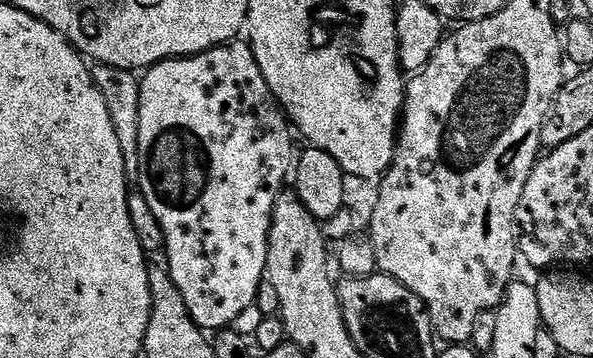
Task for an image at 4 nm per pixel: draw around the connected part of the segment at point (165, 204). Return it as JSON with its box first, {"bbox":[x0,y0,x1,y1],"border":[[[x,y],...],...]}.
{"bbox":[137,42,296,330],"border":[[[231,42],[218,48],[210,48],[207,52],[199,52],[196,56],[164,60],[145,69],[140,83],[140,138],[138,139],[138,171],[137,191],[141,192],[148,202],[148,207],[155,215],[156,221],[163,231],[165,251],[165,267],[170,273],[176,290],[184,297],[184,306],[188,306],[188,314],[195,324],[203,330],[221,330],[231,327],[234,319],[238,318],[248,306],[258,299],[258,287],[264,282],[266,275],[266,255],[268,254],[268,234],[270,219],[279,192],[283,191],[285,182],[292,172],[296,160],[294,144],[290,141],[292,128],[287,117],[278,106],[268,82],[264,82],[264,74],[260,74],[260,66],[256,62],[254,52],[249,43]]]}

